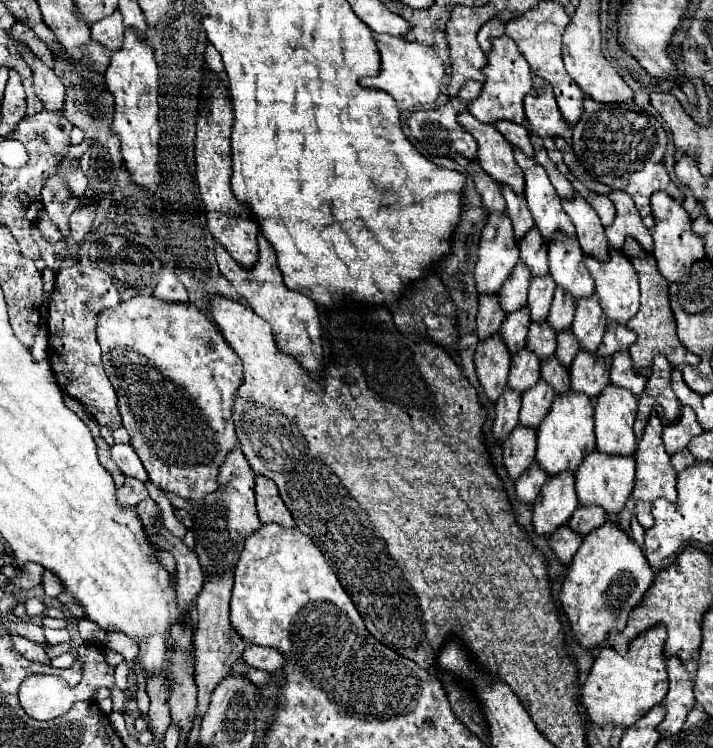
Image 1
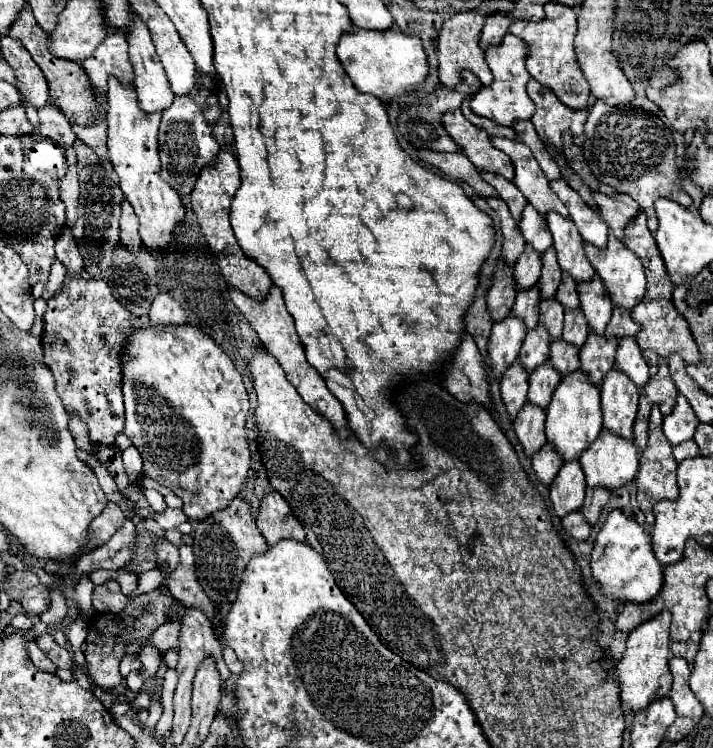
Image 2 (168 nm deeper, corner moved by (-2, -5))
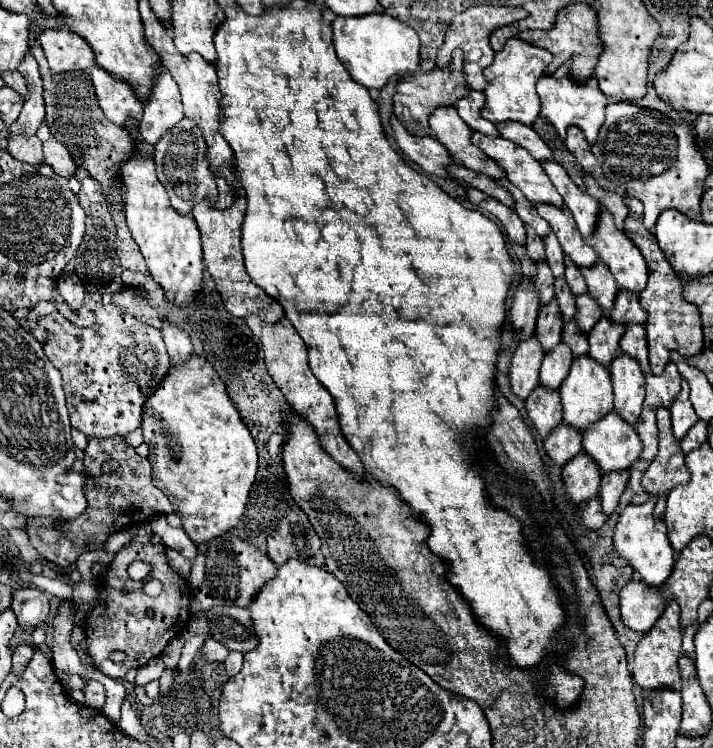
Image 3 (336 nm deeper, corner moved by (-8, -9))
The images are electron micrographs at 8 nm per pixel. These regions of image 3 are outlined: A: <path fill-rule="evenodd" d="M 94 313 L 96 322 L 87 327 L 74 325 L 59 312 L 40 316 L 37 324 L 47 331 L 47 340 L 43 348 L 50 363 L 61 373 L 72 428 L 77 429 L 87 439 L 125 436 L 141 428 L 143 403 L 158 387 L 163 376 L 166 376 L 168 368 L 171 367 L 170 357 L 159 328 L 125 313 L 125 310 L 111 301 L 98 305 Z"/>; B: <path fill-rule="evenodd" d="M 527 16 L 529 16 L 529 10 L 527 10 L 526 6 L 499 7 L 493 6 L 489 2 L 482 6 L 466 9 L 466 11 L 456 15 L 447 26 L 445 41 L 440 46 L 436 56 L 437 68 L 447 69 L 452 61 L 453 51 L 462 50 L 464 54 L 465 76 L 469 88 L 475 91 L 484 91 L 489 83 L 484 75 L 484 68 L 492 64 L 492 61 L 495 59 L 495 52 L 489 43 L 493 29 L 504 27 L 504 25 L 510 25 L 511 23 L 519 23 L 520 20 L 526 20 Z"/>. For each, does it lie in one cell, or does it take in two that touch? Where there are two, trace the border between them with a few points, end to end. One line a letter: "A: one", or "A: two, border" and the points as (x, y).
A: one
B: one

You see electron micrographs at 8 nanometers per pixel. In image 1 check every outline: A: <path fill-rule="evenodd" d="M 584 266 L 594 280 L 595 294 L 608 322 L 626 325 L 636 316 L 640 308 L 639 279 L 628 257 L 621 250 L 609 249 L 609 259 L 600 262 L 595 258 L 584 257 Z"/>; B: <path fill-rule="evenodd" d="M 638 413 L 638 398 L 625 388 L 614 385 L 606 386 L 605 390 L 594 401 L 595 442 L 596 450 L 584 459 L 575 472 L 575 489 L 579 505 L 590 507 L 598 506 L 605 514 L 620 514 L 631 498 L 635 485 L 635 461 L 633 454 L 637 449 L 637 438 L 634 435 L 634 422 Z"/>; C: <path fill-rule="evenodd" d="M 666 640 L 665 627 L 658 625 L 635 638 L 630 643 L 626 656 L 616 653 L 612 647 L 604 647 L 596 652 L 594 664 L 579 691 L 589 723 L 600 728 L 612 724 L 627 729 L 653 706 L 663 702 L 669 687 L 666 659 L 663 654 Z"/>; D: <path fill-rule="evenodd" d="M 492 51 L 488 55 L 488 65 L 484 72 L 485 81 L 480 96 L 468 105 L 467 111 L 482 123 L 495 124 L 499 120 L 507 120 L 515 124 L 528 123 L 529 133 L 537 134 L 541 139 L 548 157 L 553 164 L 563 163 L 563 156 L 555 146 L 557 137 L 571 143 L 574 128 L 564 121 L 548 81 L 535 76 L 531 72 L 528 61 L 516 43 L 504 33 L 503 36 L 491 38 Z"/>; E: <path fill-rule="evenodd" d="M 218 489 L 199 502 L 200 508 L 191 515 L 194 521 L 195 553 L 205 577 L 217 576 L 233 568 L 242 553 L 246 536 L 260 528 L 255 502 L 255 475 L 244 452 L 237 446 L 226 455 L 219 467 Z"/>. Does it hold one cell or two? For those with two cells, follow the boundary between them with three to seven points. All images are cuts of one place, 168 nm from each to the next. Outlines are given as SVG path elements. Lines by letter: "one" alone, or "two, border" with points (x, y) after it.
A: one
B: two, border (595, 450), (612, 456), (632, 456)
C: one
D: two, border (533, 75), (531, 78), (531, 90), (522, 100), (524, 119), (526, 121)
E: one

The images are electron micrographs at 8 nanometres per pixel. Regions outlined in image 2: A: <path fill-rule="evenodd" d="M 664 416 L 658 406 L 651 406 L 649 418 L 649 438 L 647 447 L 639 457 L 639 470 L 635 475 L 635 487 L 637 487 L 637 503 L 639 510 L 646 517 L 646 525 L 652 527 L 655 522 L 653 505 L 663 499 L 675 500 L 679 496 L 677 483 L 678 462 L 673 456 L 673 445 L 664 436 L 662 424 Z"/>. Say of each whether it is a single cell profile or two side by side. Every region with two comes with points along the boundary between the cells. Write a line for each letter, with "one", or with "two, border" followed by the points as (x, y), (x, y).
A: one

